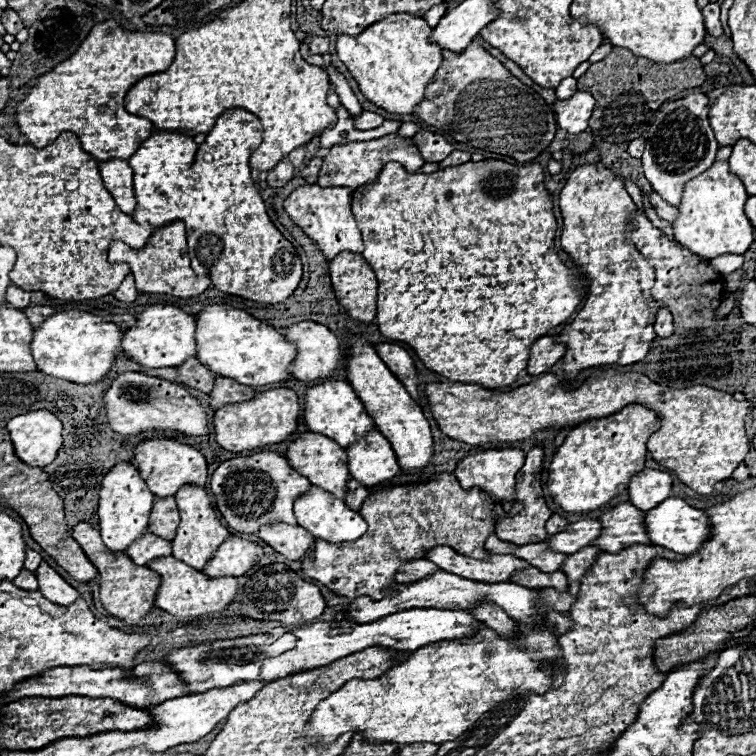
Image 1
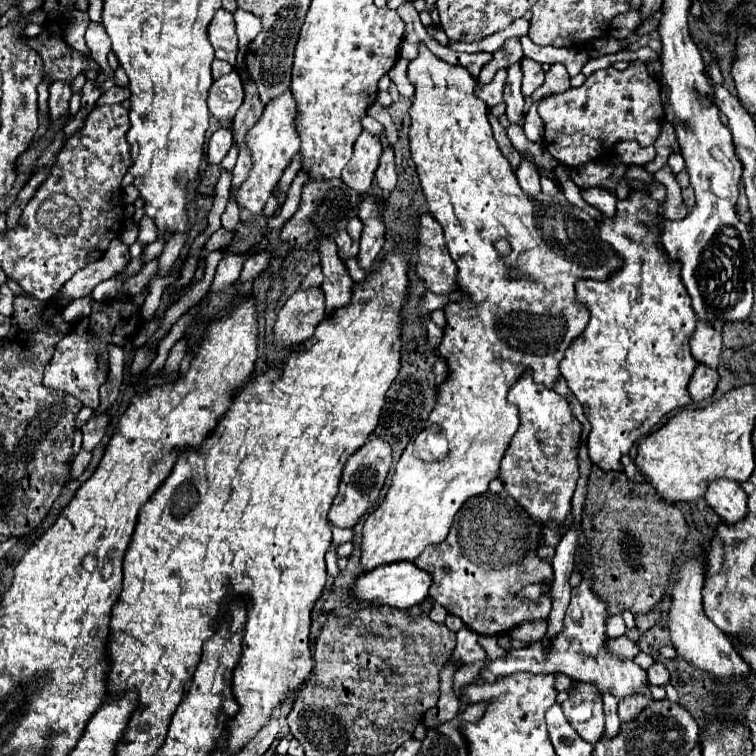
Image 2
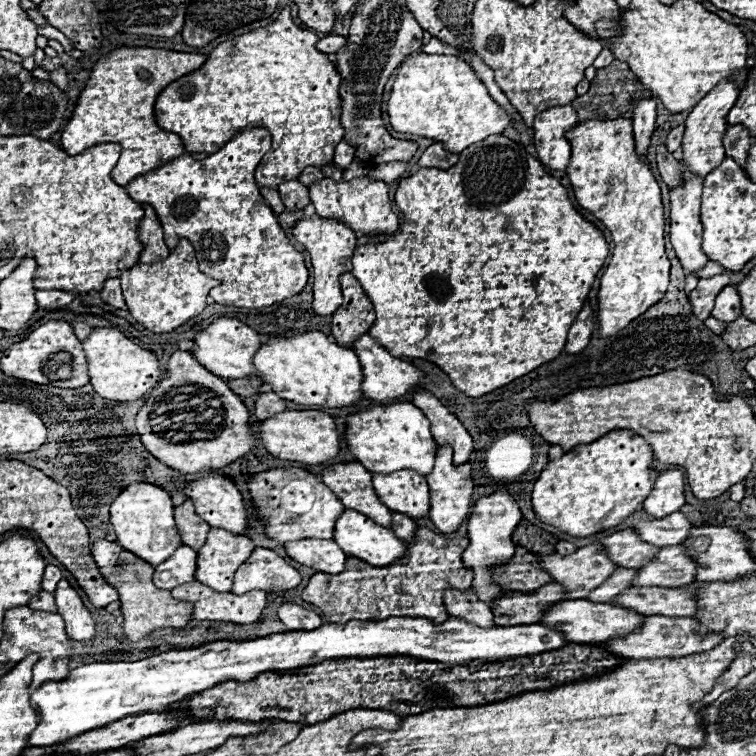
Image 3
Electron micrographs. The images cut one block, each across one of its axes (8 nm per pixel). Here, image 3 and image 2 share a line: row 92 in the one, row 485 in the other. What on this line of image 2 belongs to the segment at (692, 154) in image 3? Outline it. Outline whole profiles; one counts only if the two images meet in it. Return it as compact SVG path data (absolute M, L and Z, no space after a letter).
M728 478L712 480L704 494L706 504L726 522L736 522L746 516L746 494L742 492L740 484Z

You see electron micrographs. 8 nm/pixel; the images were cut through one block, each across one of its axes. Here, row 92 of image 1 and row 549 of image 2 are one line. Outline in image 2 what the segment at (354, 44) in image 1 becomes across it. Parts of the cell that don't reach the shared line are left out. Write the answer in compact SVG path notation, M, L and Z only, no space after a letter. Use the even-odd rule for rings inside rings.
M420 44L418 58L408 66L408 78L416 88L410 108L412 158L418 168L430 214L444 230L448 252L458 268L456 278L462 292L458 302L444 306L446 328L436 356L446 360L448 376L438 386L436 404L428 416L428 422L438 424L446 432L450 450L446 458L438 462L424 462L416 458L410 448L404 450L384 500L364 524L360 558L364 570L400 560L416 560L426 546L446 538L454 514L468 498L488 492L488 484L498 476L500 460L520 426L518 410L506 398L510 386L524 372L532 372L534 380L540 380L550 390L554 388L560 378L558 364L562 362L566 348L584 332L590 320L588 308L576 300L576 282L588 278L606 280L622 266L622 258L600 238L596 220L588 212L570 204L562 192L538 192L530 196L520 188L510 162L496 146L488 122L488 108L474 96L476 80L466 68L438 60L424 44ZM500 238L506 238L512 246L512 252L506 258L498 256L494 248L494 242Z

